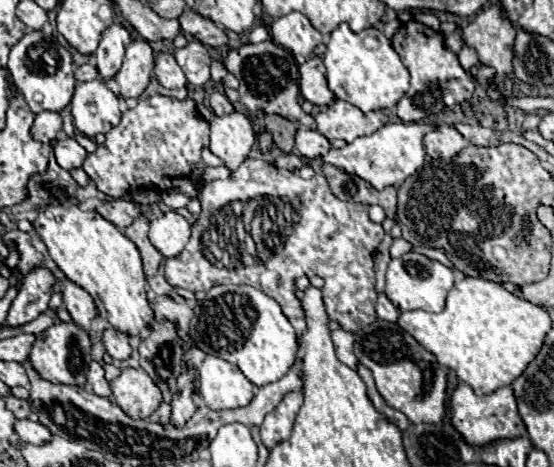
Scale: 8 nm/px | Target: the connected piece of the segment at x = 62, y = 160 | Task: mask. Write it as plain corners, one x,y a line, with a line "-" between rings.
66,137
64,141
58,141
54,145
54,155
56,155
56,161
62,169
76,169
76,167
82,167
84,159
86,159
86,149
76,141
76,139
70,139

